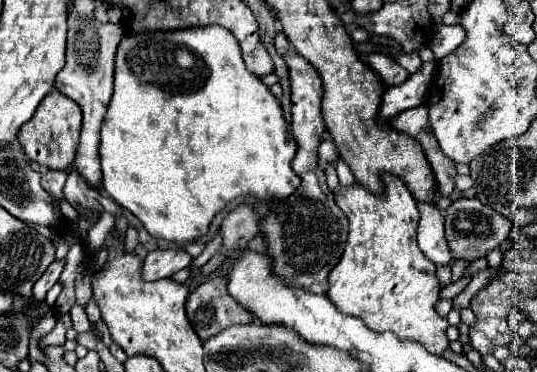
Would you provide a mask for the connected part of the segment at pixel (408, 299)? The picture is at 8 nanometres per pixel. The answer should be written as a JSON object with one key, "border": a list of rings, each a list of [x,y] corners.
{"border":[[[382,173],[380,175],[384,183],[384,193],[374,195],[362,185],[354,183],[350,187],[338,187],[336,193],[336,205],[346,213],[350,221],[350,233],[346,241],[344,255],[340,263],[332,269],[328,277],[328,297],[330,301],[346,315],[360,317],[368,329],[372,331],[394,331],[400,339],[412,339],[422,343],[430,353],[442,355],[444,349],[448,349],[448,337],[446,337],[446,327],[448,321],[440,315],[436,315],[434,305],[438,301],[438,293],[442,289],[438,277],[436,277],[436,267],[422,255],[418,243],[416,243],[416,227],[418,227],[418,207],[416,199],[412,197],[410,189],[396,179],[396,175]]]}

